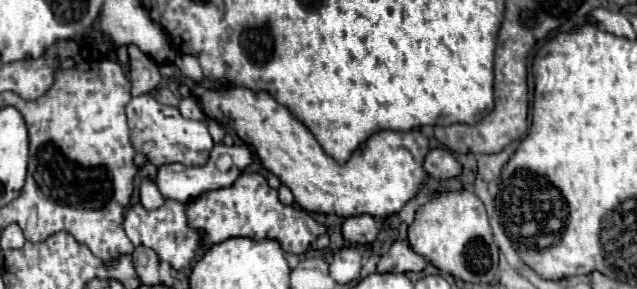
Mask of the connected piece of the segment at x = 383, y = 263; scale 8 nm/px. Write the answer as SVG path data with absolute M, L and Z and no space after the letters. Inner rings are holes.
M396 241L392 243L390 251L380 259L376 271L378 273L390 273L390 271L424 271L430 265L428 259L418 255L406 241Z

